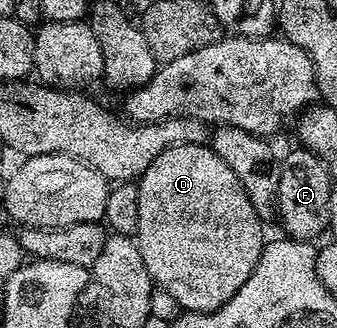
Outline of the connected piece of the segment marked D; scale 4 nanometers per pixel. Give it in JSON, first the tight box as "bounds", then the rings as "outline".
{"bounds":[136,144,266,312],"outline":[[[208,144],[174,146],[158,154],[138,178],[136,245],[155,287],[172,295],[183,311],[214,312],[242,290],[242,282],[250,278],[264,249],[266,235],[263,227],[265,225],[254,210],[242,182]]]}

